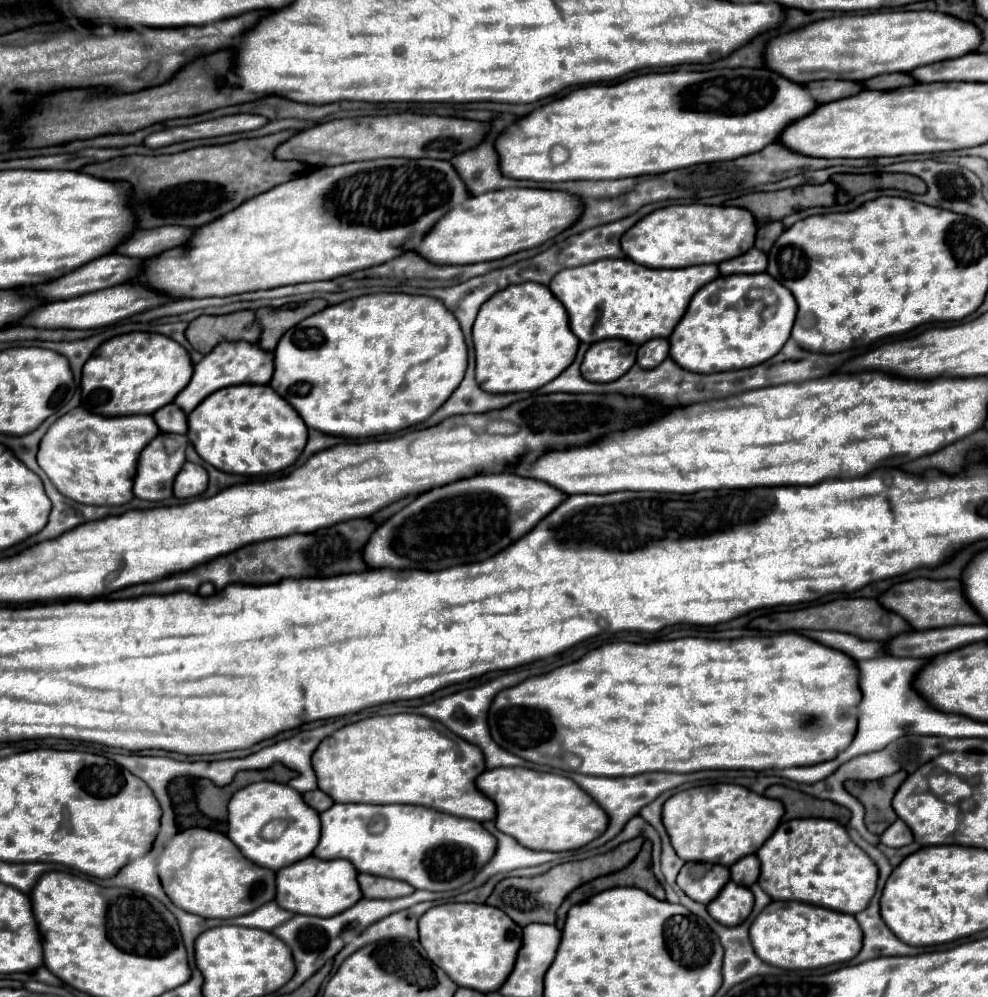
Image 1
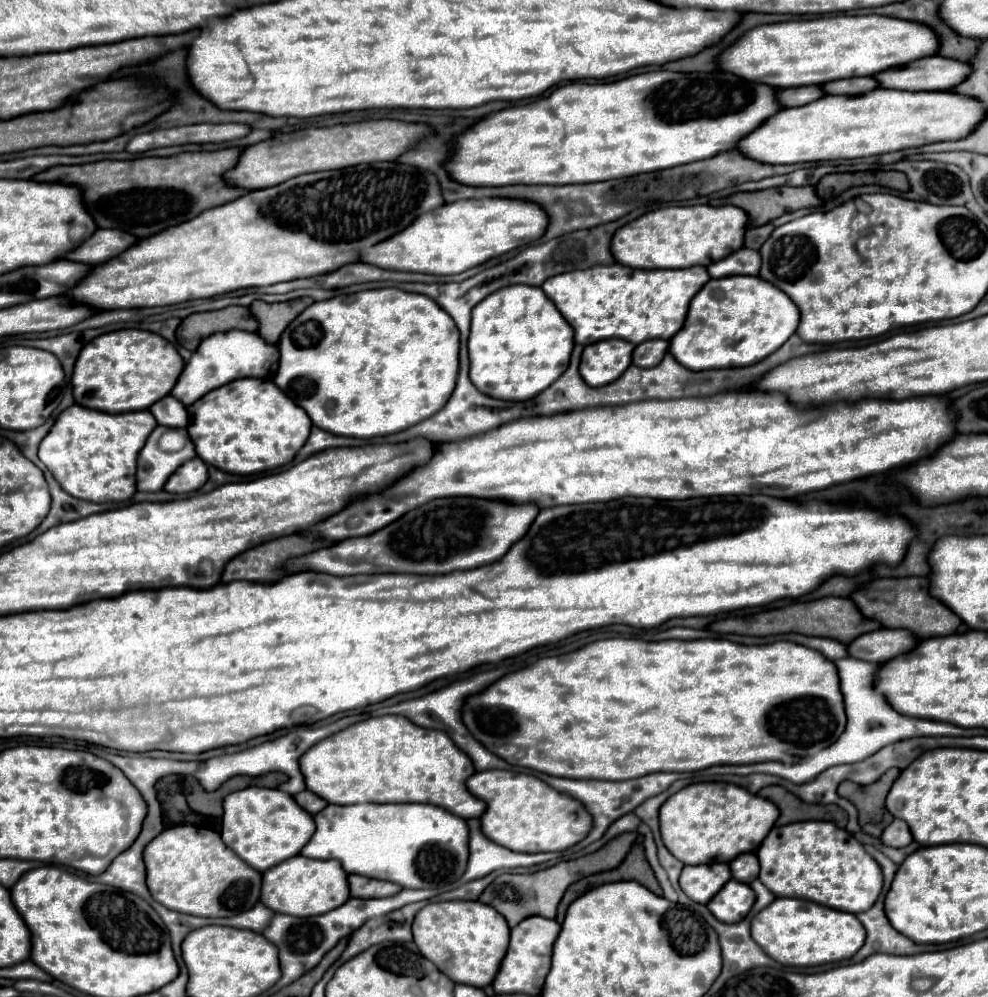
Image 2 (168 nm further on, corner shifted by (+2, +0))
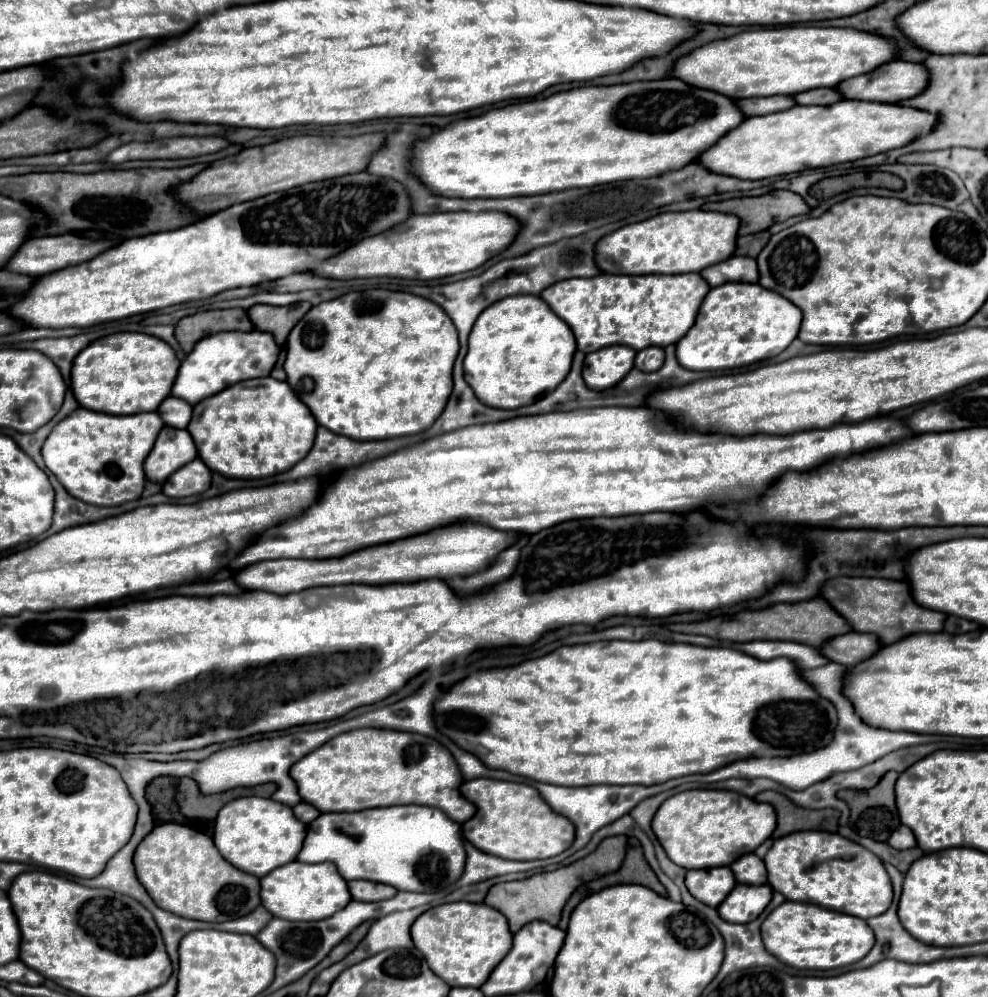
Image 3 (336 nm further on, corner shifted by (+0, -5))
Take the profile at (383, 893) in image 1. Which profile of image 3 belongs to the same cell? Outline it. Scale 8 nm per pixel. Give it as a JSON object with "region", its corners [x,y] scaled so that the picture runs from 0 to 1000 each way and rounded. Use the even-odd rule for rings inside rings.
{"region":[[[371,883],[353,885],[353,893],[359,903],[367,903],[367,905],[386,905],[388,901],[398,901],[402,897],[398,889],[384,887],[384,885],[371,885]]]}

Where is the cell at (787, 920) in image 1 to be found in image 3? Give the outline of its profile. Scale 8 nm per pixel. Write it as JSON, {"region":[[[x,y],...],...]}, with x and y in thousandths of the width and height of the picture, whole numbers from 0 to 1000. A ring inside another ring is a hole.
{"region":[[[793,905],[772,925],[772,945],[776,955],[803,971],[839,973],[869,965],[886,947],[884,933],[867,919],[837,913],[827,907]]]}

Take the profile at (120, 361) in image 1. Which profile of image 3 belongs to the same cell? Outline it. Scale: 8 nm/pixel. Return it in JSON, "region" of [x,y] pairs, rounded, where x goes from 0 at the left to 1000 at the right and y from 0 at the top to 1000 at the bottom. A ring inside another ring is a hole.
{"region":[[[120,333],[104,337],[96,343],[92,343],[88,349],[84,349],[72,369],[72,391],[78,399],[78,403],[84,409],[106,413],[106,415],[139,415],[139,413],[153,413],[161,409],[161,403],[173,395],[173,387],[179,379],[181,361],[175,353],[175,349],[165,343],[163,339],[143,335],[143,333]]]}

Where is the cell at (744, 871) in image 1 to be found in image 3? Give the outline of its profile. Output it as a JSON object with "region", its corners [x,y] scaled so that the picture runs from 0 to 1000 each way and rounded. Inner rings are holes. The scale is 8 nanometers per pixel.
{"region":[[[754,857],[740,867],[744,883],[750,887],[774,887],[776,875],[774,867],[766,857]]]}

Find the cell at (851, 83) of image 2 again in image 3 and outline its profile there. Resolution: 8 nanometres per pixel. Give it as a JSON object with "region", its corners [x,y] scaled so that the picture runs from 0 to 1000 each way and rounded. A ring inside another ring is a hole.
{"region":[[[837,88],[817,90],[817,92],[803,94],[801,98],[803,98],[803,100],[805,100],[805,104],[809,104],[809,106],[819,106],[819,104],[839,106],[839,104],[845,104],[847,100],[853,100],[853,98],[849,98],[849,92],[847,92],[845,88],[843,88],[843,90],[837,90]]]}

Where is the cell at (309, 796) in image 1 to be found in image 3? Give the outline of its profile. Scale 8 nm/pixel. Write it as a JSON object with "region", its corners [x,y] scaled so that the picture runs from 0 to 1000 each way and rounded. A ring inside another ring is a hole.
{"region":[[[305,804],[305,806],[301,806],[301,808],[297,810],[297,816],[299,816],[299,820],[303,820],[307,826],[313,826],[313,824],[317,824],[317,822],[323,818],[323,812],[319,812],[315,806]]]}

